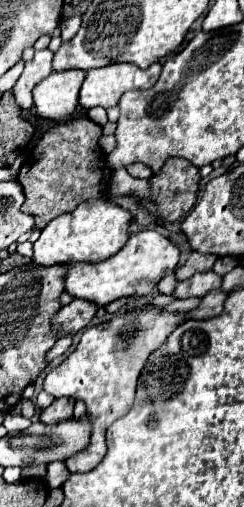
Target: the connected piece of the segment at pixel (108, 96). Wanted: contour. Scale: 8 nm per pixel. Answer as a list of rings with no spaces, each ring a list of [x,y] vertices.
[[[110,64],[86,72],[86,80],[80,90],[80,104],[90,110],[94,106],[110,108],[118,106],[120,96],[134,88],[152,88],[160,76],[160,64],[152,64],[142,70],[134,64]]]

